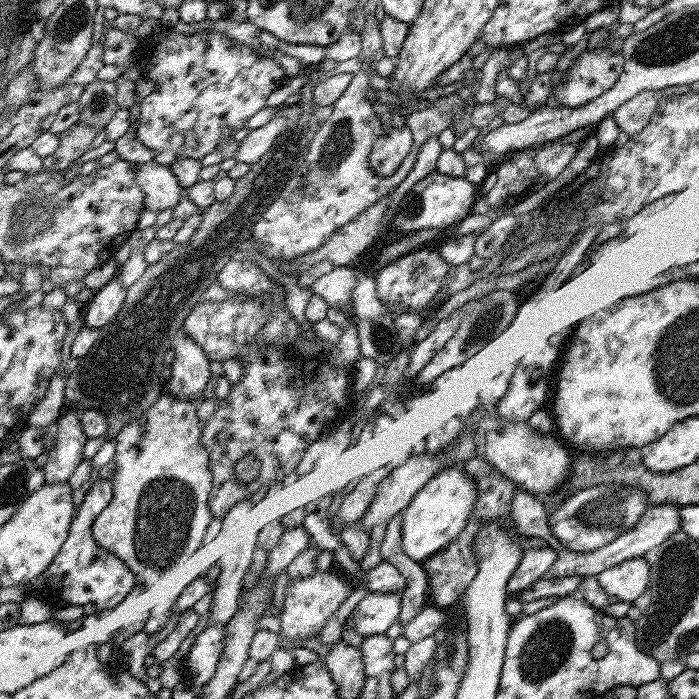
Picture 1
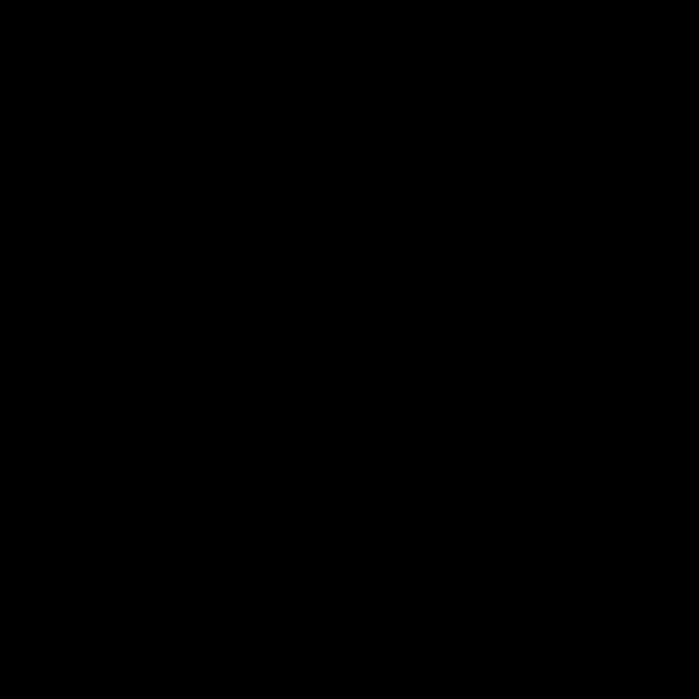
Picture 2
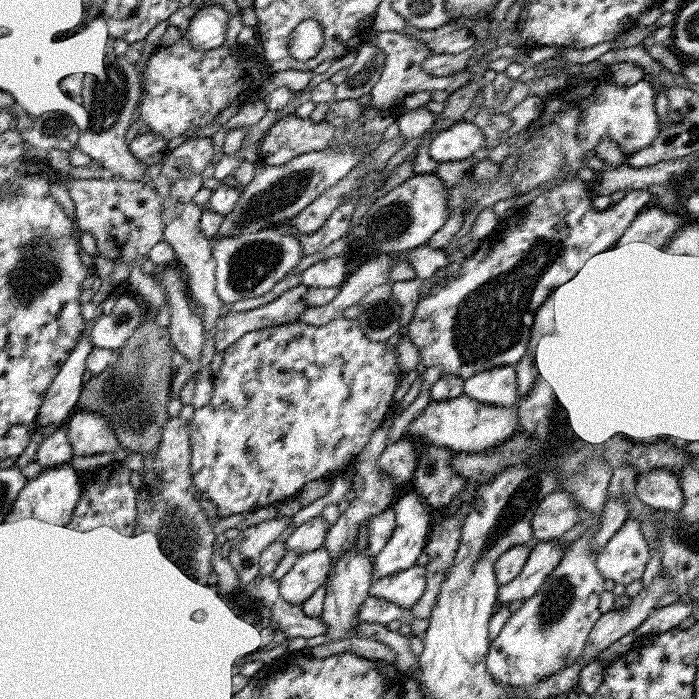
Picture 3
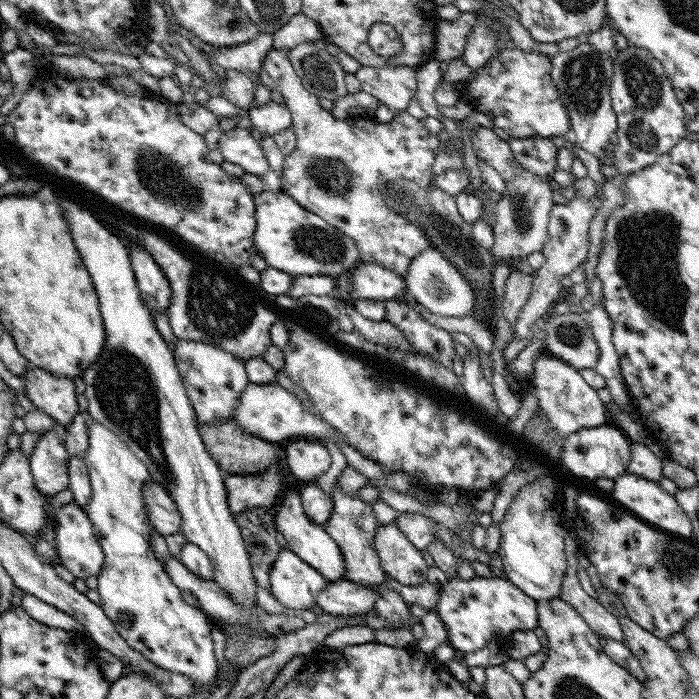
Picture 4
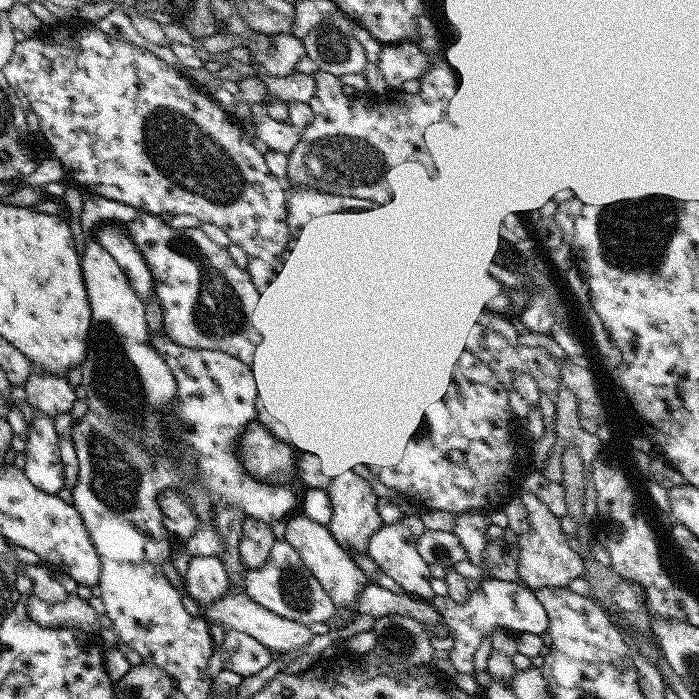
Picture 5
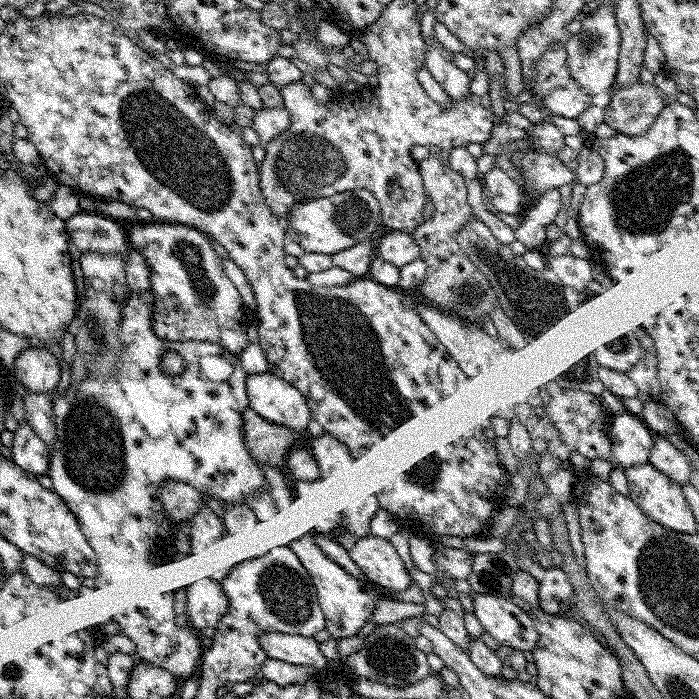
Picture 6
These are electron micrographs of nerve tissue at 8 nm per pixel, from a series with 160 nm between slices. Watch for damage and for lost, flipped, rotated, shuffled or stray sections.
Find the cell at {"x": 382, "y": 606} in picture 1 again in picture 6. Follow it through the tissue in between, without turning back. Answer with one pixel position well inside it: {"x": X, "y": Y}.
{"x": 271, "y": 593}

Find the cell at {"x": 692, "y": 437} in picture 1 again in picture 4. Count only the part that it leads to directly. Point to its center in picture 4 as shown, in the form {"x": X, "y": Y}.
{"x": 56, "y": 396}

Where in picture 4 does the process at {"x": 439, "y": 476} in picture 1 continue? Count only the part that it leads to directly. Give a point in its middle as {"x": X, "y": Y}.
{"x": 309, "y": 542}

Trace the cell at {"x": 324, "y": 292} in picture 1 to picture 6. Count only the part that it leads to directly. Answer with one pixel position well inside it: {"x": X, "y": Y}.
{"x": 401, "y": 249}

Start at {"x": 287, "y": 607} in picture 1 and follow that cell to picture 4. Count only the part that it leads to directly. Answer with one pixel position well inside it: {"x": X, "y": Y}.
{"x": 399, "y": 560}

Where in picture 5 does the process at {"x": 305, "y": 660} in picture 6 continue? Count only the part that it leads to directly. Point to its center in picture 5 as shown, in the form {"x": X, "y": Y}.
{"x": 235, "y": 611}

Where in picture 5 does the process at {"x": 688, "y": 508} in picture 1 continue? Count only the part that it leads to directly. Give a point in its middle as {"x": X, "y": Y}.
{"x": 44, "y": 469}

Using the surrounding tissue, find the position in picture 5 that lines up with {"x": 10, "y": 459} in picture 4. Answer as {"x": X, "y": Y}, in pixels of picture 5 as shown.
{"x": 7, "y": 468}

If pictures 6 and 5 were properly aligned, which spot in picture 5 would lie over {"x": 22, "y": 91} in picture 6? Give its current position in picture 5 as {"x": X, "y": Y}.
{"x": 35, "y": 96}

